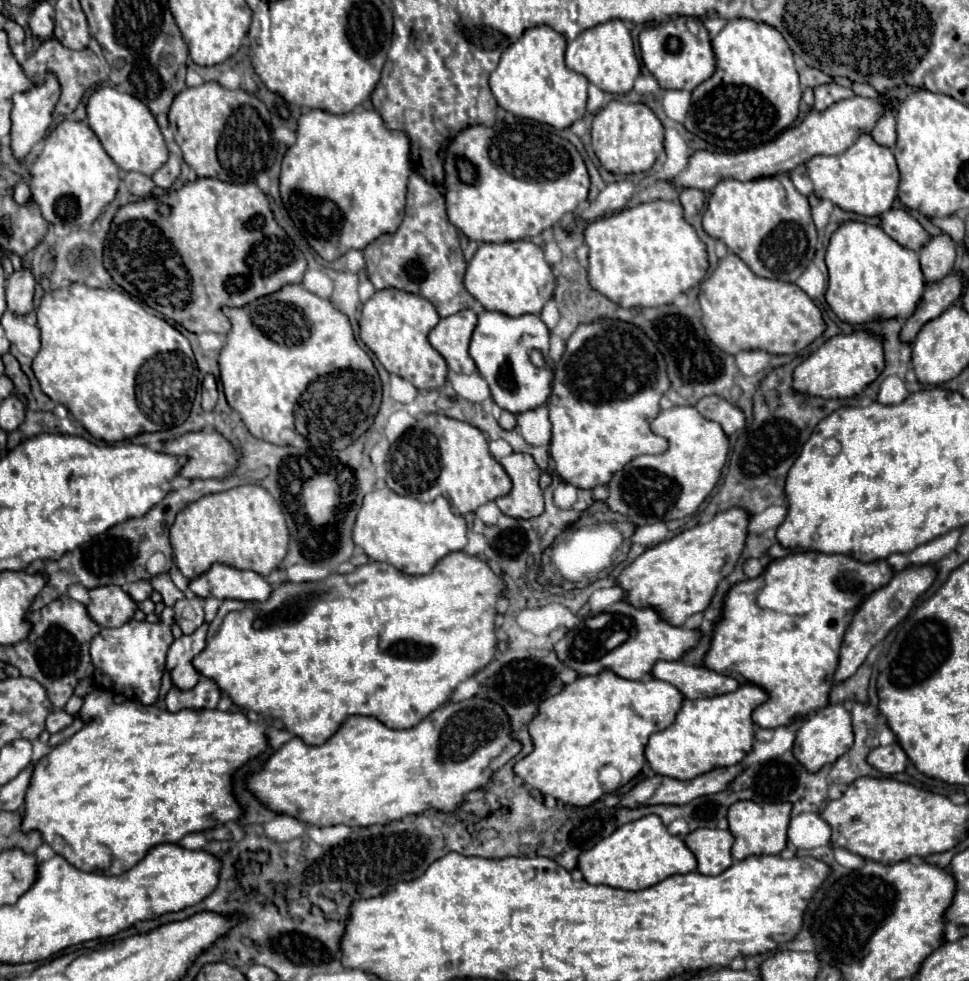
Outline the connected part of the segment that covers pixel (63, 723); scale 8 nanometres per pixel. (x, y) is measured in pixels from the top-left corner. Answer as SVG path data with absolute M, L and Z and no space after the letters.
M54 710L54 712L48 714L46 730L48 730L50 734L56 734L56 732L60 732L62 728L70 726L72 722L74 722L74 718L72 718L68 712L64 712L64 710Z

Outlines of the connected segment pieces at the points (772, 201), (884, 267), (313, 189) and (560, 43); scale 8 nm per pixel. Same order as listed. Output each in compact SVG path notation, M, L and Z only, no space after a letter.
M788 174L748 182L720 180L702 218L704 230L738 254L756 276L796 282L816 252L818 234L810 216L808 198L800 194Z
M854 220L840 224L840 228L830 236L830 244L826 250L826 266L830 274L826 302L840 320L846 320L850 324L862 324L874 318L908 318L924 292L924 276L920 270L918 254L900 246L880 226L874 224Z
M360 108L342 116L310 110L300 116L296 134L296 144L288 148L282 160L280 194L298 230L324 260L336 260L352 248L362 250L376 240L376 236L396 232L404 216L404 192L412 172L410 140L404 132L388 130L376 110Z
M536 26L506 48L498 68L490 74L490 88L498 104L520 118L530 118L554 128L568 128L586 114L588 80L572 72L564 62L566 38L548 28Z

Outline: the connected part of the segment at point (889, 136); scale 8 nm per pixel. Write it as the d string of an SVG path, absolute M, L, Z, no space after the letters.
M884 110L884 114L880 116L880 120L876 122L874 130L872 130L872 138L878 144L884 144L888 148L892 148L896 144L896 118L892 110Z

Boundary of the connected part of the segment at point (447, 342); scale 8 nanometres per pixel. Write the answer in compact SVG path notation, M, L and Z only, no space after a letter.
M460 310L454 316L442 318L438 326L428 334L430 344L444 356L448 368L454 372L476 372L476 364L468 354L476 322L478 316L474 310Z

